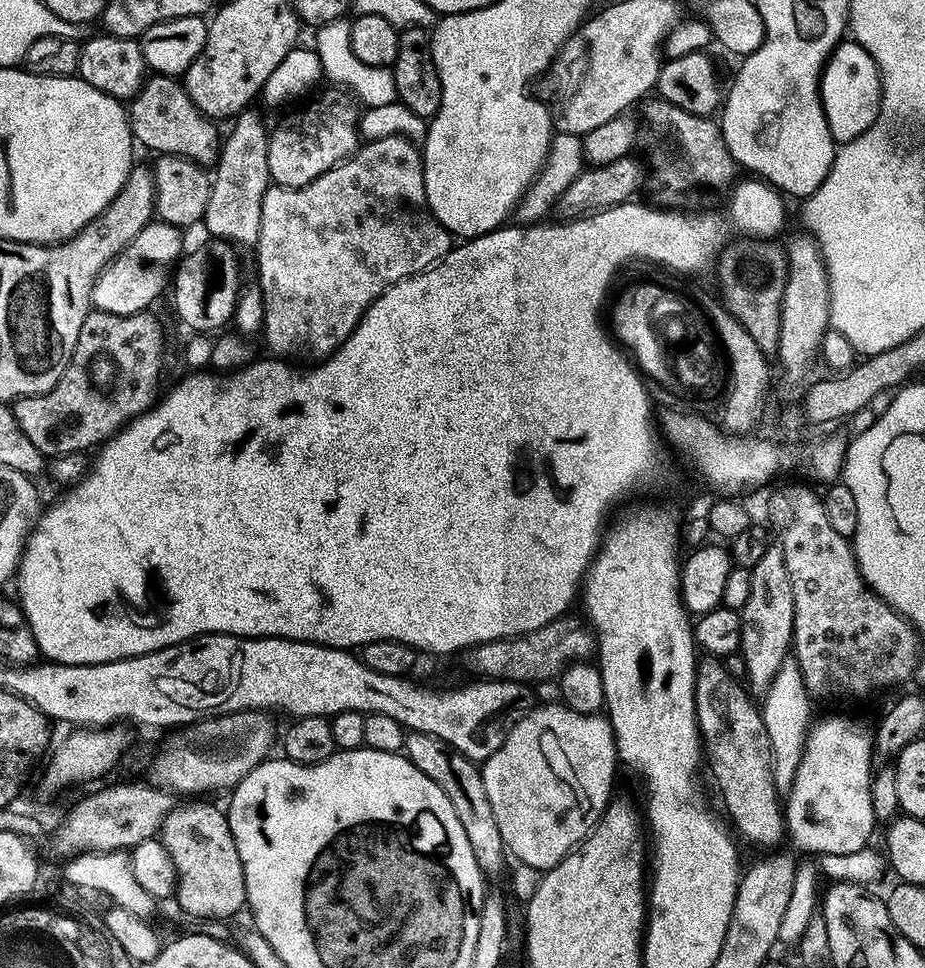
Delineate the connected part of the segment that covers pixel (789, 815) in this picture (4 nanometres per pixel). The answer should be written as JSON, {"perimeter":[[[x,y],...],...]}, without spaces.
{"perimeter":[[[824,716],[818,720],[808,729],[802,762],[798,762],[798,770],[790,777],[790,787],[786,793],[786,836],[800,852],[816,852],[820,856],[854,854],[869,847],[868,839],[872,831],[878,828],[874,806],[871,805],[874,740],[869,730],[867,732],[862,725],[844,716]]]}

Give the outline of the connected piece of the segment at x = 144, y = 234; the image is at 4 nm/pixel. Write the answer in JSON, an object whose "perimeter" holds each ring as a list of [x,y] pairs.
{"perimeter":[[[153,222],[142,229],[100,271],[100,277],[92,288],[92,308],[97,312],[125,316],[152,306],[148,304],[154,303],[163,294],[164,287],[169,287],[170,269],[181,259],[185,251],[184,244],[180,241],[180,232],[181,229],[177,225],[163,222]]]}

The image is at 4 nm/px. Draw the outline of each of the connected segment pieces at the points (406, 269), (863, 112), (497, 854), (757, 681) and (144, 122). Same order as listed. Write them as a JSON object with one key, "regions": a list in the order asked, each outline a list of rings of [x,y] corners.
{"regions":[[[[383,136],[377,140],[369,140],[363,146],[358,147],[356,151],[347,159],[344,159],[339,164],[334,165],[332,169],[326,170],[326,172],[320,177],[314,178],[314,180],[308,185],[304,185],[301,188],[283,188],[279,186],[268,187],[265,192],[265,196],[262,198],[262,222],[260,223],[260,237],[256,239],[254,251],[256,251],[256,260],[258,263],[260,263],[260,281],[258,281],[258,287],[260,293],[264,295],[264,326],[262,329],[262,336],[265,336],[265,338],[268,339],[268,348],[270,351],[272,351],[269,353],[271,353],[273,357],[287,358],[292,362],[300,362],[296,360],[308,360],[304,362],[323,361],[325,358],[331,356],[332,353],[340,347],[340,345],[346,342],[346,338],[358,326],[358,322],[360,321],[361,316],[363,316],[364,311],[366,311],[367,308],[370,307],[370,305],[372,305],[374,301],[378,299],[391,284],[396,284],[400,280],[405,280],[407,276],[413,276],[419,272],[426,271],[427,268],[430,268],[432,265],[439,262],[439,260],[441,260],[446,253],[452,251],[454,247],[454,237],[452,233],[447,232],[447,230],[444,229],[444,227],[441,226],[438,221],[436,221],[435,216],[432,215],[432,211],[425,206],[427,205],[427,202],[428,199],[424,193],[424,161],[422,159],[422,152],[421,149],[406,136]]],[[[841,41],[829,56],[820,79],[823,112],[826,114],[831,136],[838,144],[853,143],[864,132],[869,133],[875,127],[882,96],[880,68],[873,56],[856,41]]],[[[408,732],[405,735],[402,752],[410,763],[418,766],[422,774],[426,774],[426,778],[438,782],[438,786],[442,786],[442,794],[450,798],[450,806],[454,806],[454,814],[458,814],[462,830],[466,830],[470,850],[474,850],[474,858],[478,862],[480,871],[485,874],[502,871],[504,856],[506,857],[502,830],[498,830],[498,818],[494,818],[494,806],[490,806],[484,774],[478,767],[477,761],[468,760],[446,742],[421,732]]],[[[770,544],[762,558],[750,570],[750,595],[746,606],[739,609],[740,639],[739,655],[744,656],[746,679],[749,691],[763,695],[768,691],[770,682],[787,659],[791,649],[793,626],[793,588],[786,574],[785,556],[778,544]]],[[[149,75],[140,92],[130,100],[130,123],[135,143],[145,144],[152,154],[181,156],[201,166],[215,165],[220,157],[222,132],[220,134],[212,125],[215,123],[194,106],[177,77]]]]}

